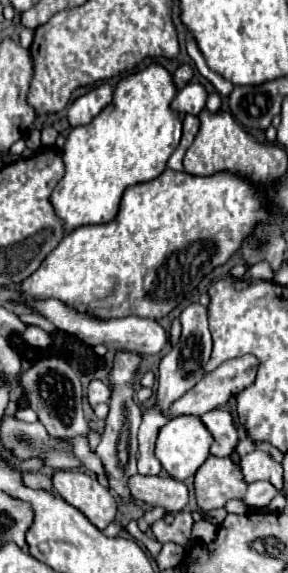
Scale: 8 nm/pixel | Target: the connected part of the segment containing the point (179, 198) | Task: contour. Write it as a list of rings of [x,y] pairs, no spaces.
[[[166,169],[148,183],[132,185],[124,191],[120,211],[110,223],[82,225],[64,235],[58,247],[48,253],[40,267],[22,281],[20,291],[28,299],[58,299],[76,311],[94,311],[98,319],[116,319],[138,315],[162,319],[168,315],[214,267],[224,265],[240,243],[252,233],[254,225],[266,221],[258,189],[232,173],[216,173],[212,177],[192,177]]]

